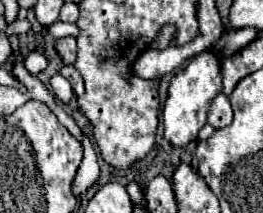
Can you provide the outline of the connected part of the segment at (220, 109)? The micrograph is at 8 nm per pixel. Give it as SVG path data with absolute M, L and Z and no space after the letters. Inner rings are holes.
M217 94L217 98L213 100L213 104L209 108L207 122L213 128L225 128L225 126L231 124L231 120L233 120L233 110L231 110L229 98L225 94Z

